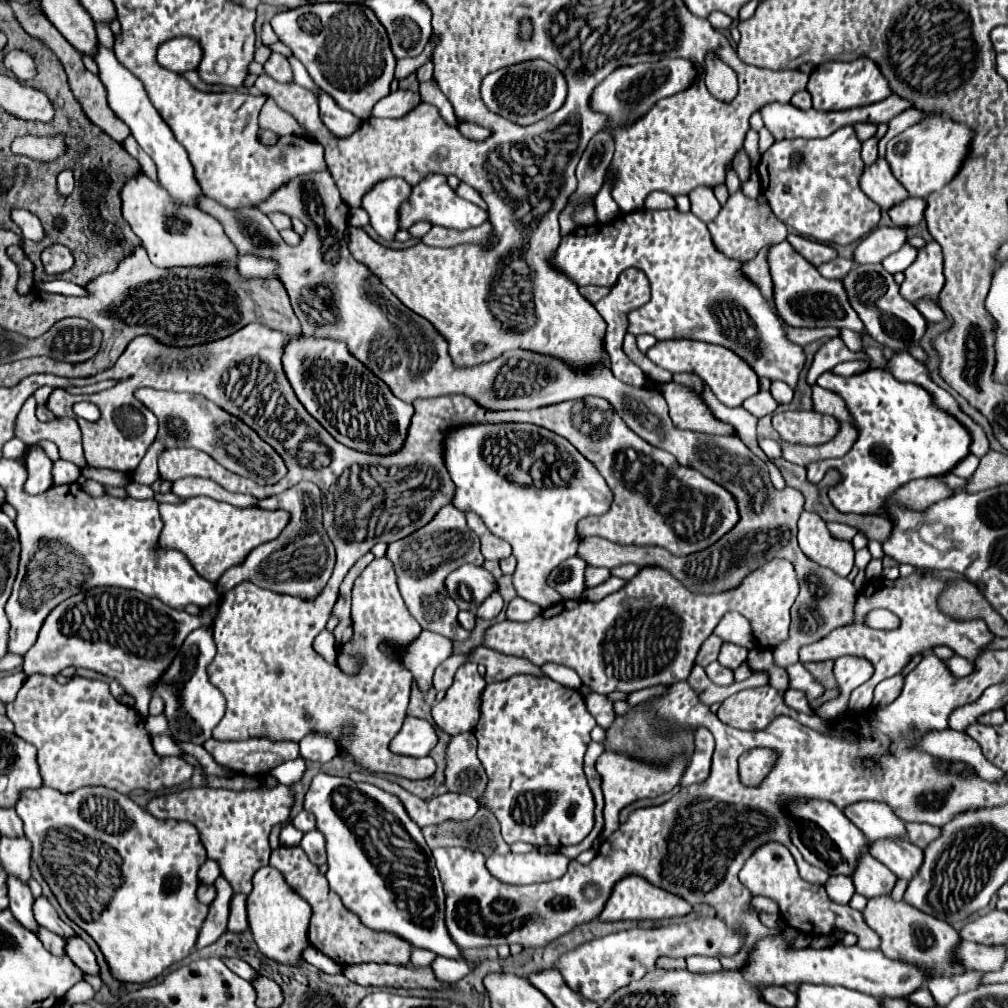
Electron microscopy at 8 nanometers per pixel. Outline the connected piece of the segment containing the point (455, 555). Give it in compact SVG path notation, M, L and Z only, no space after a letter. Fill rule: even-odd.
M452 504L442 506L430 524L390 544L390 560L394 562L394 568L398 574L398 586L400 586L402 598L406 600L406 606L410 614L418 620L418 624L424 630L436 632L450 640L466 640L470 632L466 632L458 624L456 620L458 606L446 594L446 588L444 588L444 578L452 570L460 568L464 562L472 562L476 566L482 566L484 562L478 536L468 528L464 512L456 510Z

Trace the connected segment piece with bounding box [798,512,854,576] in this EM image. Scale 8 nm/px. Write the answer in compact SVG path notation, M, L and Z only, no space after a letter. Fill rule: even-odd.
M802 512L798 520L798 542L812 562L848 576L854 566L854 548L850 542L838 542L830 536L826 522L814 512Z

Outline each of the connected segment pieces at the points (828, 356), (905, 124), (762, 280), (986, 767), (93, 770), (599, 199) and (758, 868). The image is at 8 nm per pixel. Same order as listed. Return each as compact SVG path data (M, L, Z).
M840 338L828 340L828 342L818 350L818 356L816 356L816 358L818 358L820 362L812 362L812 366L810 366L808 374L806 374L806 382L808 382L810 386L814 386L814 384L816 384L816 378L818 378L822 372L832 370L832 368L834 368L836 364L840 364L840 362L852 360L852 358L854 358L852 354L854 354L854 352L850 352Z
M916 108L904 110L904 112L902 112L902 114L898 114L896 118L892 118L892 120L890 120L890 124L888 124L886 134L878 142L879 157L885 157L887 143L892 140L896 134L904 132L906 128L910 128L912 124L916 124L916 122L920 122L920 120L924 120L924 114L922 114L920 110L916 110Z
M771 245L766 246L754 260L746 262L744 272L748 274L748 278L762 290L762 294L768 298L768 302L772 304L772 282L770 282L770 274L768 274L768 262L766 262L766 252Z
M950 728L942 732L930 732L922 740L922 750L940 758L966 762L978 772L978 776L982 776L988 782L1002 782L1006 778L1004 772L994 768L980 754L980 746L972 738L968 738L964 732L956 732Z
M36 674L24 682L18 698L6 704L6 714L14 724L14 732L38 750L42 786L60 790L62 794L74 792L84 786L108 786L110 790L120 790L120 794L128 794L136 788L156 792L186 782L194 772L194 766L184 758L160 758L152 748L144 720L134 708L116 702L104 682L72 676L70 682L58 684L52 676Z
M604 186L598 196L596 196L596 212L598 212L598 220L600 222L608 222L614 218L614 214L620 212L620 208L616 206L614 198L612 198L612 188Z
M768 842L760 846L746 862L744 868L740 870L740 882L758 896L766 896L774 900L786 918L788 926L796 928L798 932L804 932L808 936L822 936L830 934L832 930L840 928L844 932L852 932L858 936L858 946L860 948L878 948L880 938L876 938L876 932L872 932L866 922L862 920L862 914L848 904L836 904L828 898L824 886L816 886L810 882L804 882L798 874L796 862L786 846L780 846L780 842Z

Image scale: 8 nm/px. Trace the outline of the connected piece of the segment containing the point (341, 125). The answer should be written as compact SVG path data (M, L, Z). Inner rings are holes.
M318 90L318 104L320 104L320 118L334 136L346 138L360 126L360 120L352 112L342 110L324 90Z

